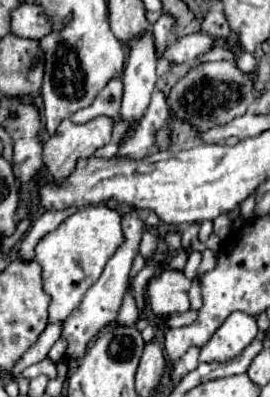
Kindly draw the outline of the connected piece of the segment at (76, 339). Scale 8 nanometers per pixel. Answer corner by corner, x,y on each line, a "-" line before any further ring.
126,211
122,215
122,233
124,233
124,243
116,249
116,253
110,257
110,261
106,263
100,279
86,291
80,307
76,307
70,317
66,319
64,323
64,331
62,331
62,339
68,341
68,353
66,357
70,361
74,361
76,357
82,357
90,339
102,329
106,327
108,323
112,323
118,315
118,309
122,305
122,297
126,293
126,287
128,287
128,279
130,279
130,269
132,269
132,263
134,263
134,257
138,255
138,249
140,249
140,241
142,241
142,235
146,231
146,223
144,219
134,211

